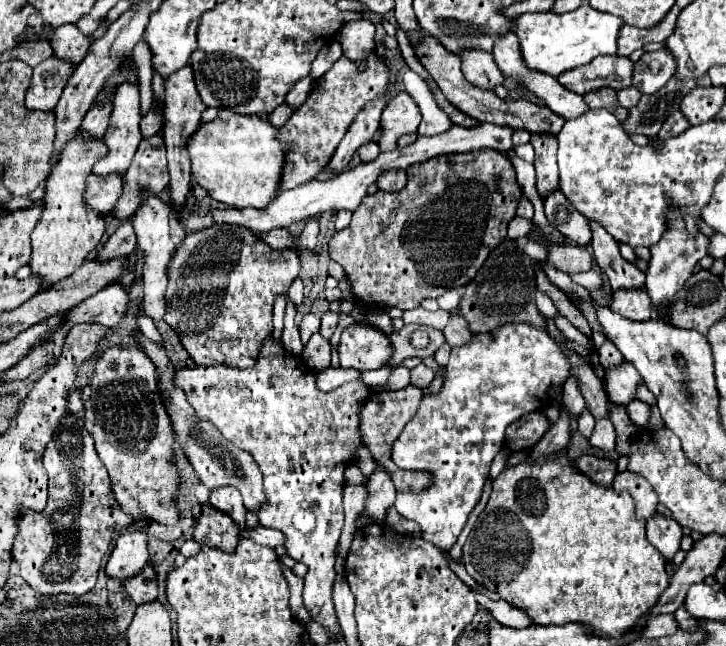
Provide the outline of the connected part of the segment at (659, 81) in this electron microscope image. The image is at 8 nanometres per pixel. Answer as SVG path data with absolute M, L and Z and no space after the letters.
M667 50L645 52L633 68L631 86L641 94L655 94L659 88L667 84L667 80L675 72L675 60Z

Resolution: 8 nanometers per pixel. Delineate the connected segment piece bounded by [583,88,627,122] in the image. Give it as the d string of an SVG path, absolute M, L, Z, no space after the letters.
M599 88L599 90L595 90L595 92L589 92L589 94L583 96L583 100L585 100L585 104L587 104L589 108L607 108L607 110L613 112L621 122L627 118L627 110L619 106L617 96L615 96L615 90L611 90L611 88Z

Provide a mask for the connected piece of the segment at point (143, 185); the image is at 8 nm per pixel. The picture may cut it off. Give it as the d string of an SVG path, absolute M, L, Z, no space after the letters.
M153 134L143 138L133 162L125 174L123 196L119 198L113 214L117 218L131 218L139 206L139 194L149 190L151 194L159 194L169 184L167 170L167 148L163 144L161 134Z

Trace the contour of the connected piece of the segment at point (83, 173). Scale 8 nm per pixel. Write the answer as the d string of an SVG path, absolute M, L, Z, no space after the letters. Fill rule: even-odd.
M83 132L75 134L75 140L63 148L59 160L55 160L55 168L51 168L47 176L47 188L43 198L43 216L35 230L31 232L31 272L43 278L43 288L71 276L79 264L83 264L85 256L99 244L105 232L105 216L85 206L85 180L95 166L95 160L103 156L107 148L103 148L103 138L87 140Z

